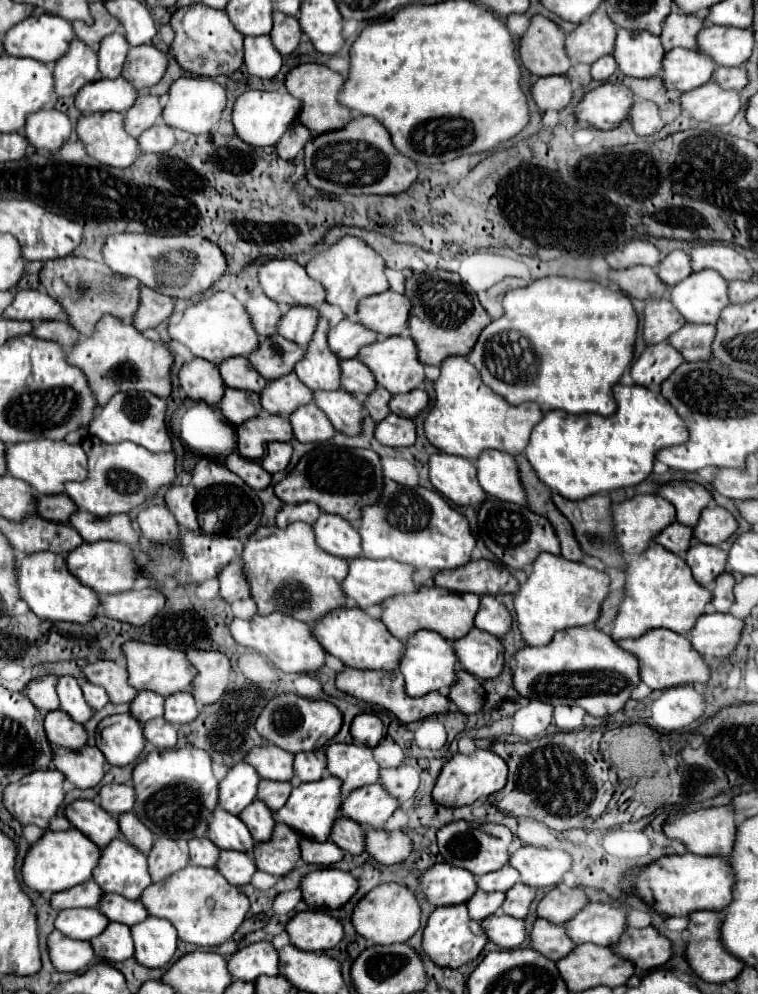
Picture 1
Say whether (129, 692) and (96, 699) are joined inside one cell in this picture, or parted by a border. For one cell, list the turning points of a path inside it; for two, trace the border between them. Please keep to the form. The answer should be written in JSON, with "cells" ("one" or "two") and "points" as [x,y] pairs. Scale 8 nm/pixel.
{"cells":"two","points":[[86,679],[89,679],[93,684],[97,684],[97,686],[102,686],[107,691],[107,696],[109,697],[110,701]]}

